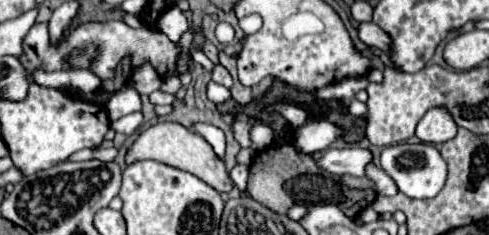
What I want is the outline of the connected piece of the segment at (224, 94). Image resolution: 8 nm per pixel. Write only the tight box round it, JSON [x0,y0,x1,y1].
[207,82,231,104]

